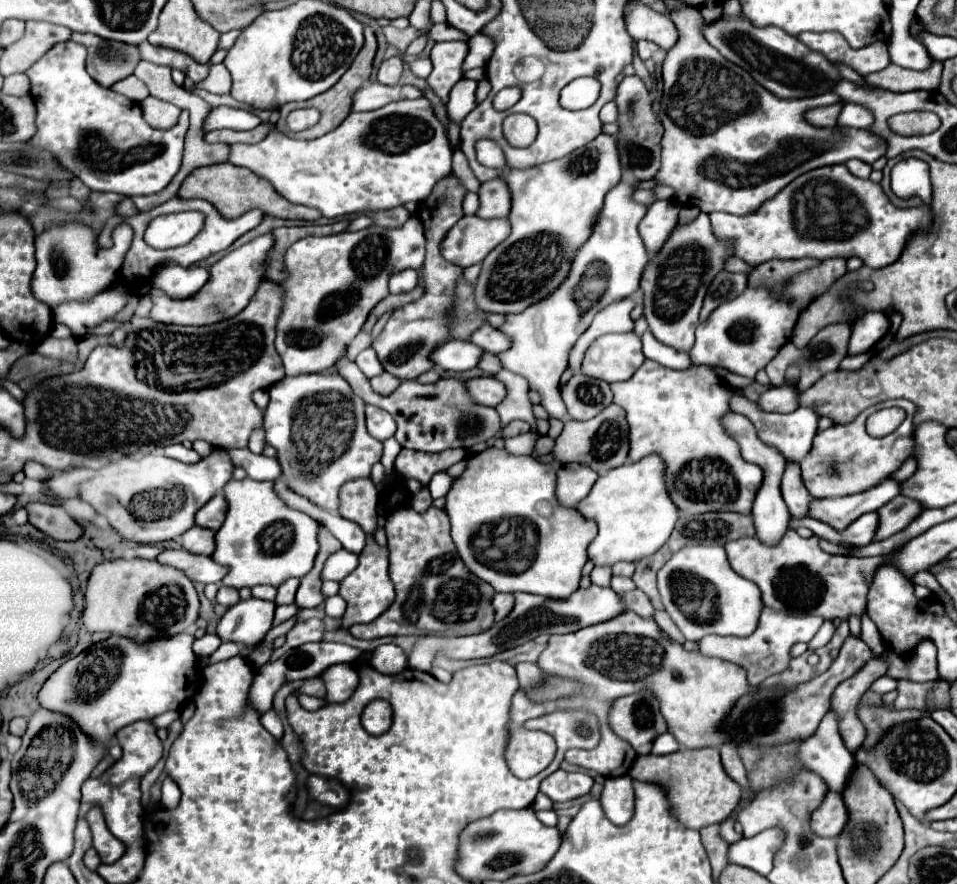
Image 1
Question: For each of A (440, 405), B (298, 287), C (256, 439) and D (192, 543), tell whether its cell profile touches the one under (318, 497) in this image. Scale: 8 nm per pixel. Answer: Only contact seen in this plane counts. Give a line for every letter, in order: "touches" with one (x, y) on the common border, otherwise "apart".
A: touches (351, 387)
B: touches (314, 372)
C: touches (264, 435)
D: apart

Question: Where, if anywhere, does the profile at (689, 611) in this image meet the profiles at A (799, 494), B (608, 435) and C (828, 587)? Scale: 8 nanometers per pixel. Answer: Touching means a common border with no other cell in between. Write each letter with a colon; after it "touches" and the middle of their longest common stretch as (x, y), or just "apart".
A: apart
B: apart
C: touches (743, 576)

